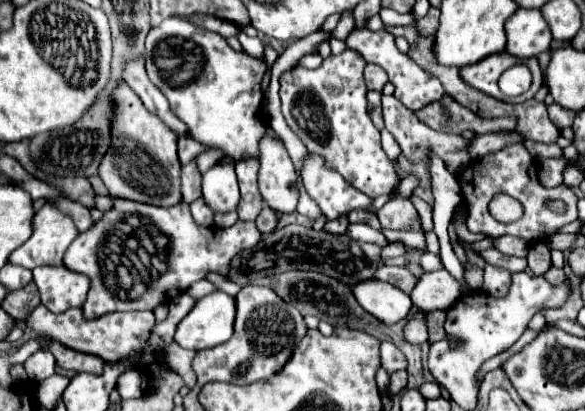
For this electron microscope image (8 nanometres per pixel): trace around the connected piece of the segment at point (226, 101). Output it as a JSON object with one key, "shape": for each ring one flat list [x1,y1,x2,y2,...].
{"shape":[[168,17,162,21,162,25,152,27,146,37,146,71,150,81,170,101,172,113,190,127,196,141,206,143,214,149,222,149,236,161,242,157,258,155,258,141,268,131,268,125,258,119,258,109,262,105,260,81,266,73,264,61,254,59,244,51,234,51,228,41,214,31,206,31,182,17]]}

